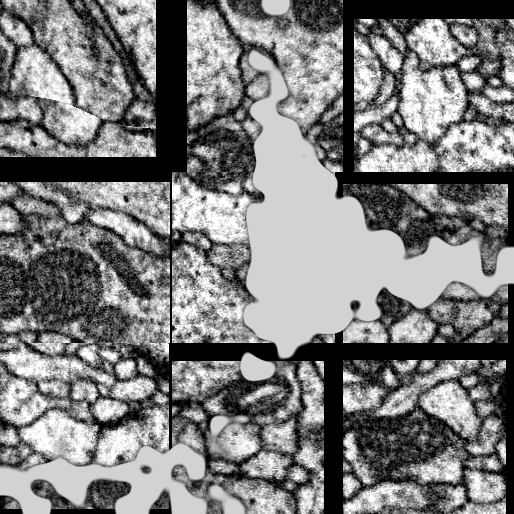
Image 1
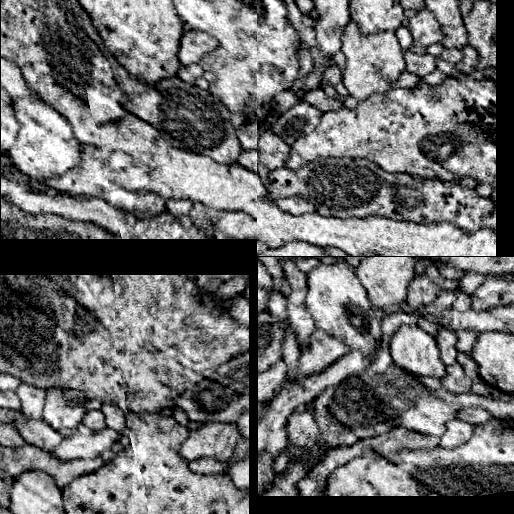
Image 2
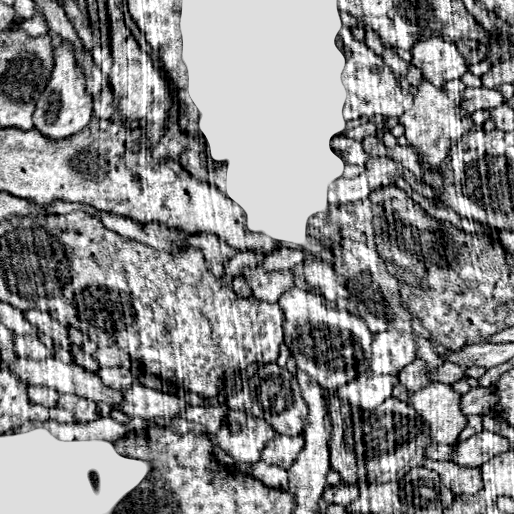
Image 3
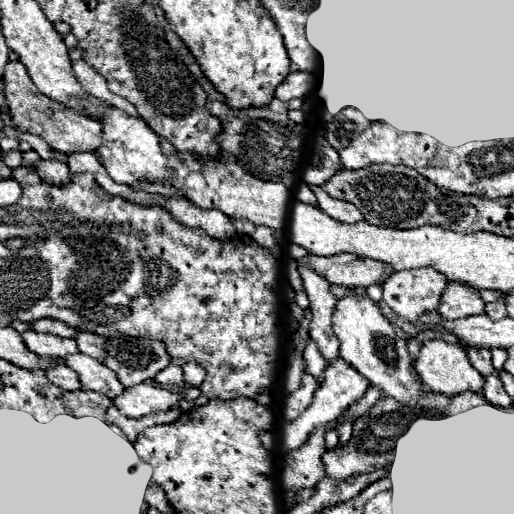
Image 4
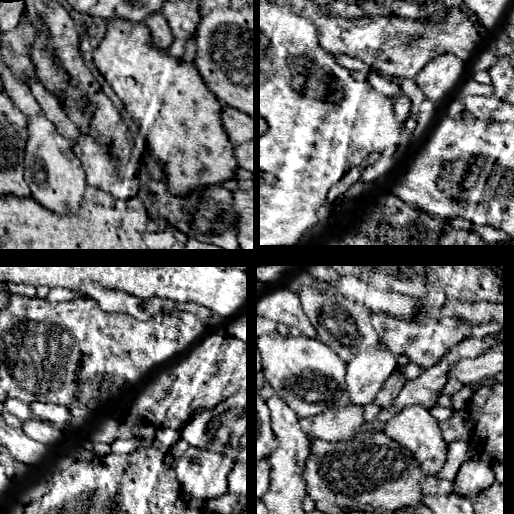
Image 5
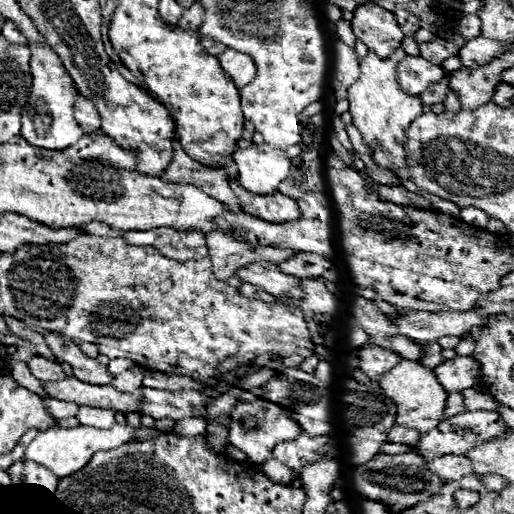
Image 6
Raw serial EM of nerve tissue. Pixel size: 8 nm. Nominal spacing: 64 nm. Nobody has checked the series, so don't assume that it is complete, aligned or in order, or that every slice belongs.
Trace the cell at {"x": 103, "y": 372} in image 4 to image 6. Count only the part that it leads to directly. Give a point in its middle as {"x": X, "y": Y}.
{"x": 99, "y": 418}

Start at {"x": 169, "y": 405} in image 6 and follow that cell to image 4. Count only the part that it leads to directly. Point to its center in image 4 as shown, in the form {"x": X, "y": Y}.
{"x": 137, "y": 402}

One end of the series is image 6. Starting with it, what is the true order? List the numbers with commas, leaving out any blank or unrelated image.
6, 3, 5, 1, 2, 4

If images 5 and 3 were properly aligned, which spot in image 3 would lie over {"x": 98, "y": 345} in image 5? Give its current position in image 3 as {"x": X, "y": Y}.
{"x": 94, "y": 258}

